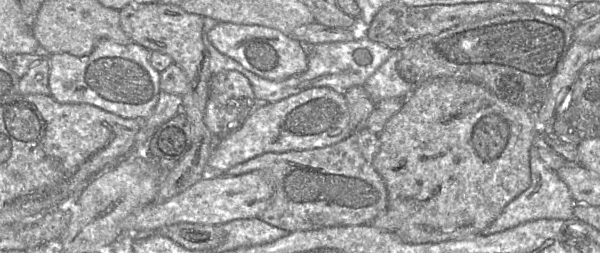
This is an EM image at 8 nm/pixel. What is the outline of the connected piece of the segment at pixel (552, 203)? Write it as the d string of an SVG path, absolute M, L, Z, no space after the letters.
M537 144L530 149L531 184L524 192L507 204L500 216L480 234L490 235L539 219L572 220L574 200L568 186L556 172L546 166L537 153Z

